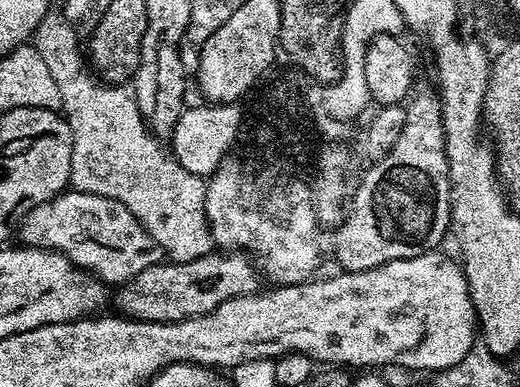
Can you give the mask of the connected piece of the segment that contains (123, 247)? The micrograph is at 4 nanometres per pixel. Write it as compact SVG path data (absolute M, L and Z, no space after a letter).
M65 191L40 204L24 217L18 228L25 245L30 248L49 248L60 252L79 268L87 268L105 285L119 286L142 274L150 266L161 263L162 253L154 238L114 198L102 198L93 192Z

